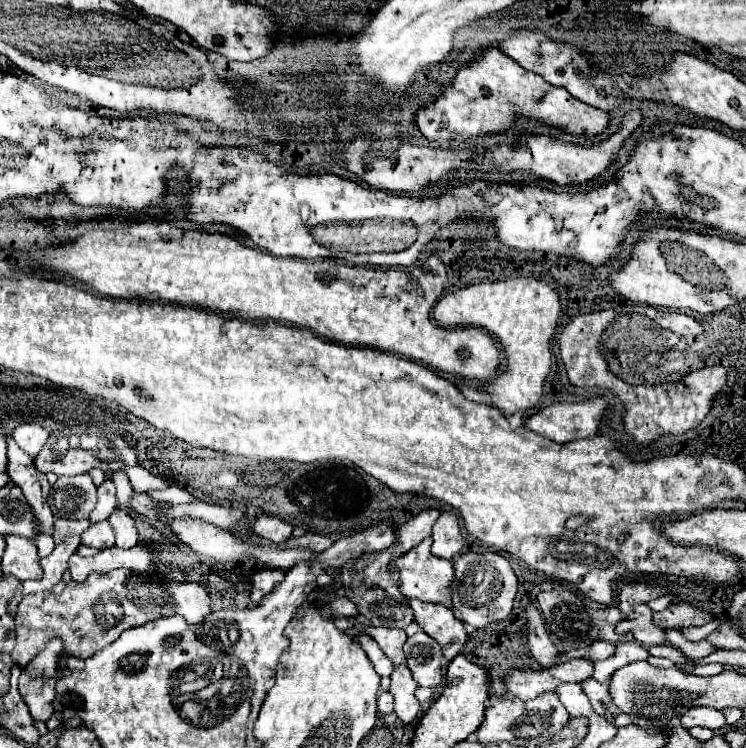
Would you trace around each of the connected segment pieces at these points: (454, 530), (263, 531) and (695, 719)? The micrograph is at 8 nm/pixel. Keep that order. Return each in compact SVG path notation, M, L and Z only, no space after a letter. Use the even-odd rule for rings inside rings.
M442 512L440 518L436 520L434 528L432 528L432 554L438 558L446 558L450 560L452 556L458 556L462 546L464 546L464 538L458 526L458 518L452 512Z
M258 516L256 522L254 522L254 528L252 528L260 538L268 540L268 542L274 542L274 544L282 544L282 542L288 542L290 536L292 536L292 526L284 520L280 520L278 516Z
M688 708L682 718L680 718L682 726L688 730L688 728L694 728L694 726L704 726L704 728L710 728L710 730L720 730L726 726L726 718L722 712L714 710L714 708Z

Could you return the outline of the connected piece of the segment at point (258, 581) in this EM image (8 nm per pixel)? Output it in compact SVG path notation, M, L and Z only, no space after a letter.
M262 568L258 570L254 576L252 576L252 590L250 590L250 600L254 604L258 604L262 600L262 596L270 594L270 590L282 582L284 578L284 572L282 570L268 570L268 568Z

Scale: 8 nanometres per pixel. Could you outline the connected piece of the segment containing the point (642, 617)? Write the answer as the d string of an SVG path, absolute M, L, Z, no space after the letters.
M638 604L634 608L634 618L630 620L630 630L634 634L634 640L640 644L648 644L648 646L660 646L660 644L668 644L666 634L662 628L658 628L652 622L652 610L646 604Z

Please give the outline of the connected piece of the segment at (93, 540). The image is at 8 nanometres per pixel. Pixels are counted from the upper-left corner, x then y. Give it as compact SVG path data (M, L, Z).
M102 520L102 522L92 524L82 534L82 544L84 546L90 546L90 548L98 548L98 550L112 548L114 546L114 530L112 530L110 522L108 520Z

